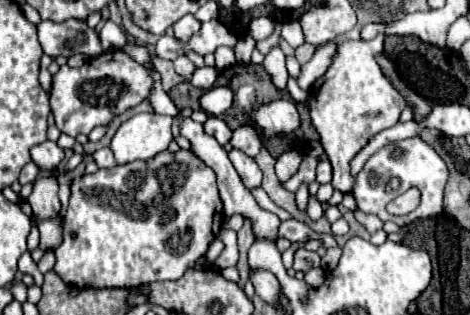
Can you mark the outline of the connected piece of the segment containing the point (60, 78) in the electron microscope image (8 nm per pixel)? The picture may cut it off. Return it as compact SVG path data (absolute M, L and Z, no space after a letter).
M109 51L91 58L81 67L60 67L54 75L50 93L50 107L56 119L56 127L70 137L78 133L88 135L98 125L108 125L116 115L142 103L152 91L154 79L148 67L128 57L124 51Z

